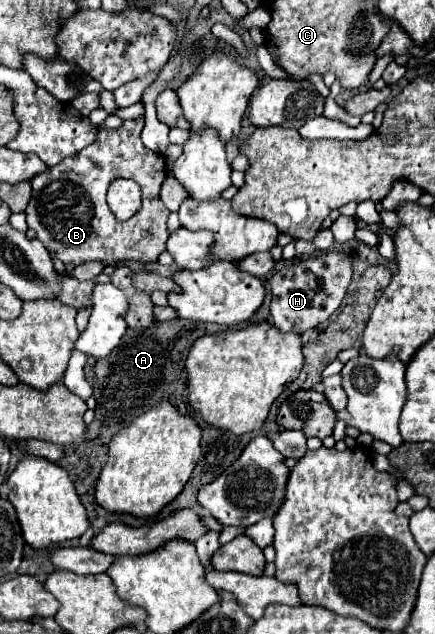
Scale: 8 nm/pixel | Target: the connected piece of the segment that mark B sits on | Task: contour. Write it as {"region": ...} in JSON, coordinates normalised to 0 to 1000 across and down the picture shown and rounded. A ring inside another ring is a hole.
{"region":[[[329,186],[287,189],[264,205],[237,202],[209,230],[71,281],[76,309],[57,331],[62,356],[85,366],[99,388],[140,413],[163,413],[172,420],[200,410],[232,410],[237,416],[278,410],[356,413],[379,394],[389,331],[366,312],[366,297],[384,278],[379,249],[329,230],[320,218],[324,205]],[[269,281],[310,284],[329,303],[324,328],[287,350],[264,344],[241,315],[251,290]]]}

